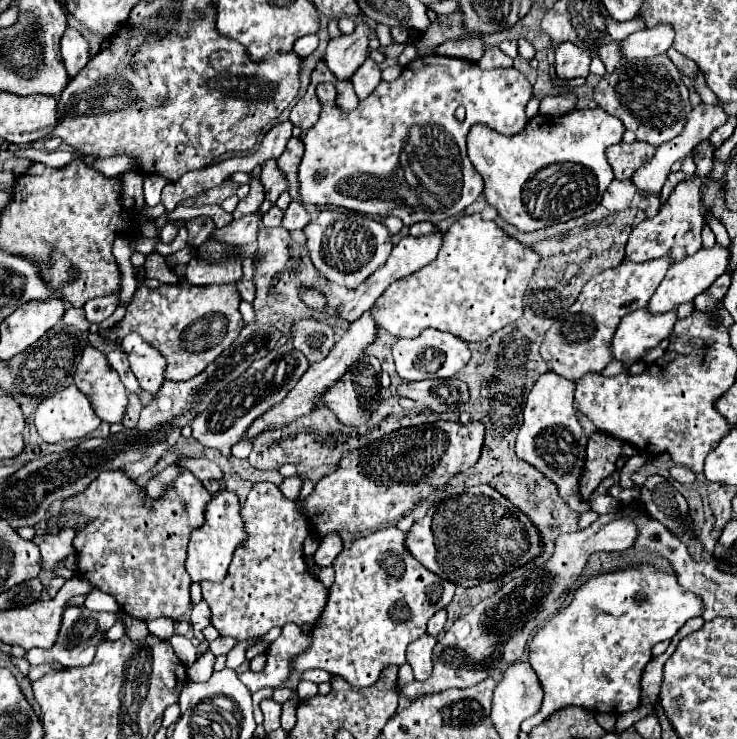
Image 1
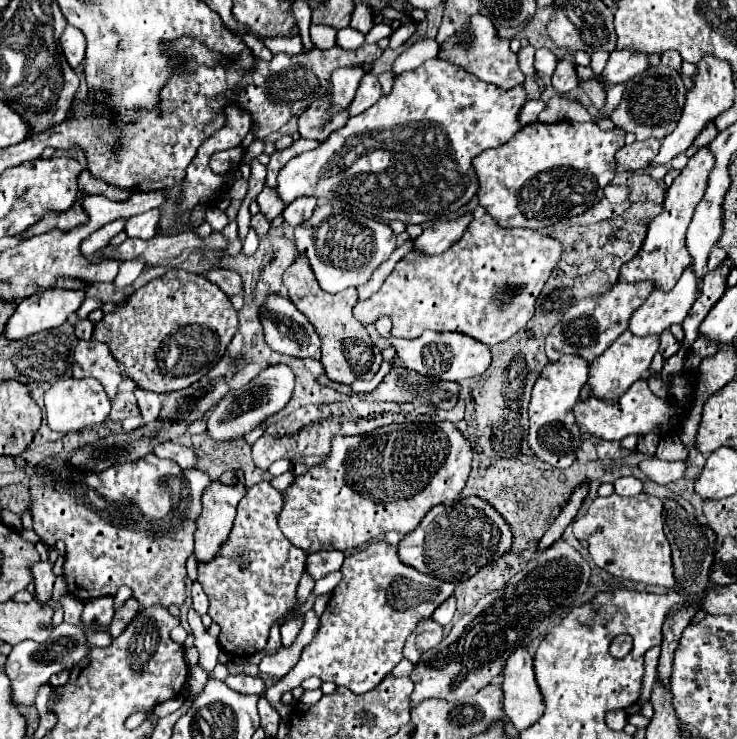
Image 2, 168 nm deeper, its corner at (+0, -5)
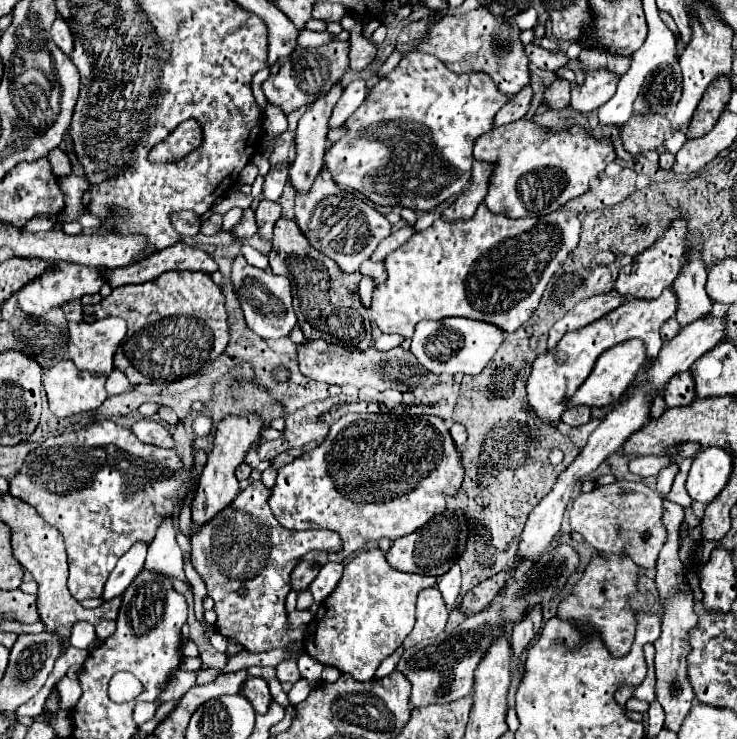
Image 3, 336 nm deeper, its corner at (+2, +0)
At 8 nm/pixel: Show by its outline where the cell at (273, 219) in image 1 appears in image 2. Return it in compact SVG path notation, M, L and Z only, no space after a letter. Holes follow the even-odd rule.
M259 212L259 214L255 214L253 218L251 218L251 228L255 230L255 234L259 236L259 238L263 238L265 234L267 234L267 230L271 228L271 224L267 222L267 218Z

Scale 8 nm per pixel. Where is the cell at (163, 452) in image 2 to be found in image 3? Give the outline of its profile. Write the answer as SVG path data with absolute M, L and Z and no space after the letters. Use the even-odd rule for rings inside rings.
M139 419L131 427L131 431L143 443L165 447L165 449L175 449L175 441L173 441L169 429L163 427L161 423L157 423L157 421L153 421L153 419Z

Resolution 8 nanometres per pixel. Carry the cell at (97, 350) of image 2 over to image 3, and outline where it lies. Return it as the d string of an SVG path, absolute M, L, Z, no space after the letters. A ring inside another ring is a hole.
M107 317L95 323L69 323L69 357L81 371L109 375L113 371L113 355L127 333L125 319Z

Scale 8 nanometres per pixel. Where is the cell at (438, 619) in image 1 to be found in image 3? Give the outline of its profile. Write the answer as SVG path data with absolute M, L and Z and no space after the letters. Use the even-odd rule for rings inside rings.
M455 563L453 569L447 571L447 575L441 575L439 579L439 585L437 589L441 591L441 597L445 601L445 607L453 607L457 597L459 597L459 587L461 587L461 571L459 571L459 565Z

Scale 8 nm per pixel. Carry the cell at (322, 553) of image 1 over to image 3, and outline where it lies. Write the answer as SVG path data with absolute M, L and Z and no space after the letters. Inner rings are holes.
M309 561L297 563L297 567L293 569L293 575L291 575L291 587L295 591L305 591L309 587L309 583L317 577L319 569L321 569L321 565L315 565Z

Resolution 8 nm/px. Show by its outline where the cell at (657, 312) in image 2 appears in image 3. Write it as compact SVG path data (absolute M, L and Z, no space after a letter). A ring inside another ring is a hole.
M667 289L657 299L629 299L621 307L611 311L609 315L601 317L597 323L591 323L589 327L585 327L583 331L565 335L553 351L539 355L533 361L533 367L531 367L533 371L527 379L529 407L535 411L537 419L541 419L545 425L561 423L561 413L567 409L567 401L575 395L575 391L589 377L597 357L605 349L609 349L621 341L637 337L637 339L645 341L647 355L655 357L663 347L663 341L659 337L659 327L667 319L675 317L677 305L679 305L679 299L677 299L675 291L667 291Z

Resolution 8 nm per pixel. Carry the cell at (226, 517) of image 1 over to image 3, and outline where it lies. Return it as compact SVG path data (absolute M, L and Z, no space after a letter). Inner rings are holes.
M255 415L227 417L217 425L215 443L207 457L207 465L205 465L205 469L201 473L201 481L199 481L199 491L197 491L197 495L193 499L193 507L191 507L191 521L193 521L195 529L203 527L209 519L213 519L225 507L229 507L229 503L237 497L239 481L235 479L235 469L243 463L249 447L259 441L261 427L263 427L263 423Z

